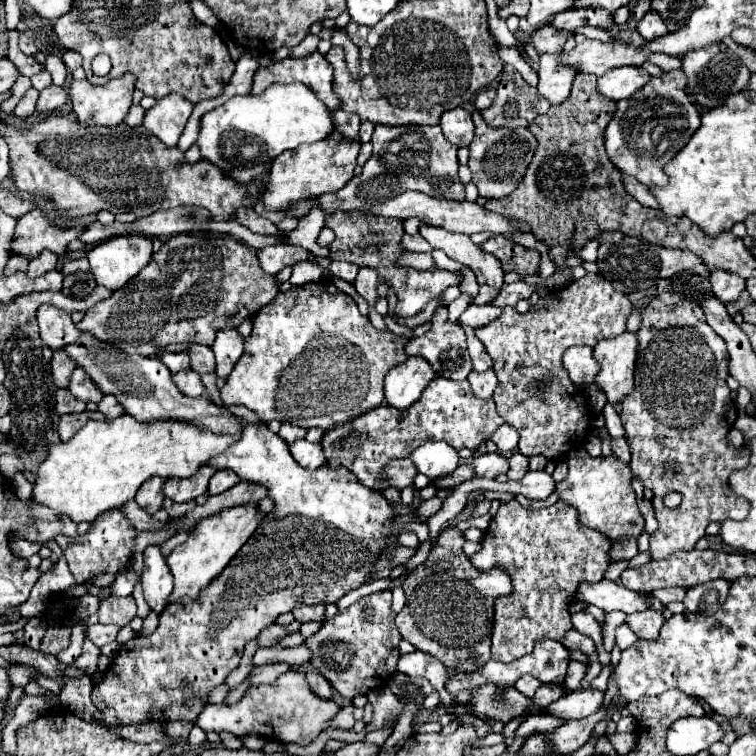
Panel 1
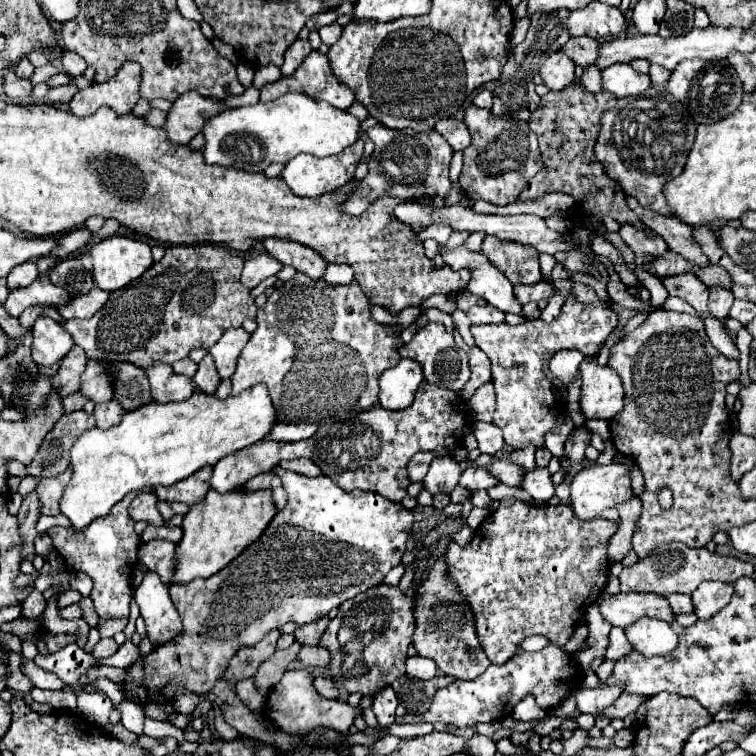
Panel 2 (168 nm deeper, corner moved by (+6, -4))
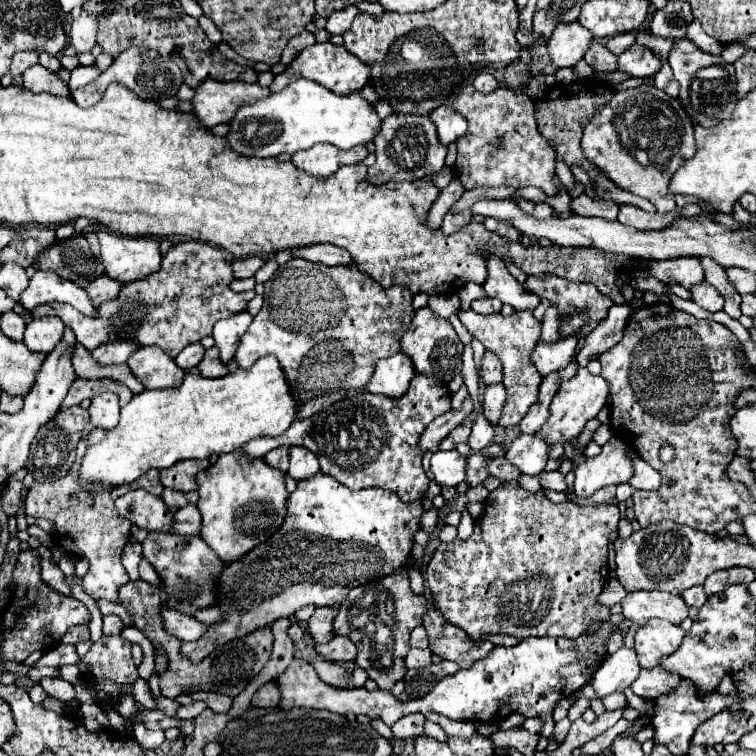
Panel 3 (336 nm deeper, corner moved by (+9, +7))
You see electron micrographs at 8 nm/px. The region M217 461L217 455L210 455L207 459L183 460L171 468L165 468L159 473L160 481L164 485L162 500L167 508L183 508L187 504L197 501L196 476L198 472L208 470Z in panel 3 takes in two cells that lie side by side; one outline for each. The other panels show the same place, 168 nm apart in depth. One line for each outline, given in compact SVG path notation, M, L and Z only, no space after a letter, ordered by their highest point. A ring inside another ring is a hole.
M210 455L207 459L183 460L171 468L165 468L159 473L160 481L164 487L179 492L197 491L196 476L198 472L208 470L217 461L217 455Z
M165 487L162 492L162 500L167 508L183 508L187 504L195 504L197 501L197 491L179 492Z

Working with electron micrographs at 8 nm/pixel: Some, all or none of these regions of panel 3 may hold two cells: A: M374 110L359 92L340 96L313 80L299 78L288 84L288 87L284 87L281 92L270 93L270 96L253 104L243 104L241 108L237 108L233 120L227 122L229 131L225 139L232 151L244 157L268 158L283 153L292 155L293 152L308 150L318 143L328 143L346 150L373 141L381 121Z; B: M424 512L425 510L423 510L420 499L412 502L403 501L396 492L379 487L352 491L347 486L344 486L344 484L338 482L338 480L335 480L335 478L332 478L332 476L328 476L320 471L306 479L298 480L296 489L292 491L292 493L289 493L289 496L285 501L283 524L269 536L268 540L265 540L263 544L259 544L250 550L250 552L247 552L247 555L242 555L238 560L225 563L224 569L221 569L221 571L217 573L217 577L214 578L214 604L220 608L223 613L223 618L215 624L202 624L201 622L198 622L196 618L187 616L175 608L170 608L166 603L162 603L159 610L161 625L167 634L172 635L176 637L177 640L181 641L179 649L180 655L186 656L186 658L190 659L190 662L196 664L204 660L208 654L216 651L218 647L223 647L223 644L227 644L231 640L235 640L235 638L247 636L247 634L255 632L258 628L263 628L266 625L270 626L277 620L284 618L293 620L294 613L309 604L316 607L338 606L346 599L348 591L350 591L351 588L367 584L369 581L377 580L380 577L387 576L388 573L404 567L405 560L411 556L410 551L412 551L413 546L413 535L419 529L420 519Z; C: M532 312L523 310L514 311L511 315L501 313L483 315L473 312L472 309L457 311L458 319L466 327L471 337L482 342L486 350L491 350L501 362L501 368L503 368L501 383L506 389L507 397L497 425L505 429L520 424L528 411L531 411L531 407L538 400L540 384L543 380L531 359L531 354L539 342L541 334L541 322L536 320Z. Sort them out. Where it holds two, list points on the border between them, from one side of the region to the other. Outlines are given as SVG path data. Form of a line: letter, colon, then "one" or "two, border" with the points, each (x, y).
A: one
B: two, border (208, 625), (197, 639), (181, 641)
C: one

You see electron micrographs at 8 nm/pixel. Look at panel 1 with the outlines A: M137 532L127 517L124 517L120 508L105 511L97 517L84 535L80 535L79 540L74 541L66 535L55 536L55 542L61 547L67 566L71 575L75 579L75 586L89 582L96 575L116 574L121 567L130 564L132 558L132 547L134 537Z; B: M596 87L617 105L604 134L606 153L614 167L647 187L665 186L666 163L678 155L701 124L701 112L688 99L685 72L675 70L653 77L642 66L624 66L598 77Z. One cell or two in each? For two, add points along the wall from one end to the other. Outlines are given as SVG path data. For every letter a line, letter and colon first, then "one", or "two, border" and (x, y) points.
A: one
B: two, border (651, 76), (644, 85), (628, 97), (616, 102)

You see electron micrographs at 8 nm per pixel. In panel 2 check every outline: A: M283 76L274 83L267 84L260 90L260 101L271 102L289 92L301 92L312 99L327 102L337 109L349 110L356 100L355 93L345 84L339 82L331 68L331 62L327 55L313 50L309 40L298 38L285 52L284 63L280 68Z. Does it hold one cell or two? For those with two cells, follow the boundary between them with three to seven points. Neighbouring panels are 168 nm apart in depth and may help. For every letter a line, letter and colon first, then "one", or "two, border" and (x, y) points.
A: two, border (314, 50), (292, 73), (283, 76)

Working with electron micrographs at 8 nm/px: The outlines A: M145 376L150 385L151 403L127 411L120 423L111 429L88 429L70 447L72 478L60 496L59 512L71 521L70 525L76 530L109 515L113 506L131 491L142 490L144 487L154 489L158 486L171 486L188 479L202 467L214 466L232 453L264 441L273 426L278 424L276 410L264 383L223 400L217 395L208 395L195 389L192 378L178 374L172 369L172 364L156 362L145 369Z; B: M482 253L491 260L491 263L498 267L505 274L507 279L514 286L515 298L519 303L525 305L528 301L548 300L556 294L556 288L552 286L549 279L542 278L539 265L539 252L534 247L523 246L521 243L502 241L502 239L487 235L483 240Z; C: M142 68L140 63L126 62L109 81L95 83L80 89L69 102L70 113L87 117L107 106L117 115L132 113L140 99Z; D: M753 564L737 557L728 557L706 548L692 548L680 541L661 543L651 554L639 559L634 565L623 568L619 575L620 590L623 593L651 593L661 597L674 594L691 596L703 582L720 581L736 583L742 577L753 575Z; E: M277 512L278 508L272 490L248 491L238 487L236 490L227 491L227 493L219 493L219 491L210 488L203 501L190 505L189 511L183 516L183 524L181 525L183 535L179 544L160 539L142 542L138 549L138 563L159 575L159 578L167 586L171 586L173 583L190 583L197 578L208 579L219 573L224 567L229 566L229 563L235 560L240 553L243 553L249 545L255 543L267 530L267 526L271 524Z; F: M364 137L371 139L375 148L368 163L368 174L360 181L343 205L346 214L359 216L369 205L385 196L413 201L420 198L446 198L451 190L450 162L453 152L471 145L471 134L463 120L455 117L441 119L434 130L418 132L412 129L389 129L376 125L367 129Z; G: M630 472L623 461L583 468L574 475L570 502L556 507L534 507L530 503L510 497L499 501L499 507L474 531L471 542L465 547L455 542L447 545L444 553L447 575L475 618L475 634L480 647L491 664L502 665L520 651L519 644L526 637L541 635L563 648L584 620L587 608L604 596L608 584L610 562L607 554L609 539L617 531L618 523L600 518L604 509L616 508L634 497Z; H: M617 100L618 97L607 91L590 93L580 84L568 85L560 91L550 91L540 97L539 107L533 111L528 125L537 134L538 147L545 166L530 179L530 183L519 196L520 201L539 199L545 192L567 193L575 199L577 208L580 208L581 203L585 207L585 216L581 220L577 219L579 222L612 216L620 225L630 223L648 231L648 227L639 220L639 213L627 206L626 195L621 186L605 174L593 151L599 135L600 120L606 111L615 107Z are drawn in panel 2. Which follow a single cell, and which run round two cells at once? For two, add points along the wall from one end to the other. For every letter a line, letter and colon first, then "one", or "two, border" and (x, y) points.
A: two, border (195, 389), (185, 400), (166, 403), (152, 401)
B: two, border (542, 278), (537, 282), (516, 284), (514, 286)
C: one
D: one
E: two, border (176, 544), (175, 563), (173, 582)
F: two, border (433, 130), (436, 130), (454, 151)
G: two, border (569, 502), (571, 510), (578, 518), (586, 521), (590, 521), (595, 517), (599, 518)
H: one

